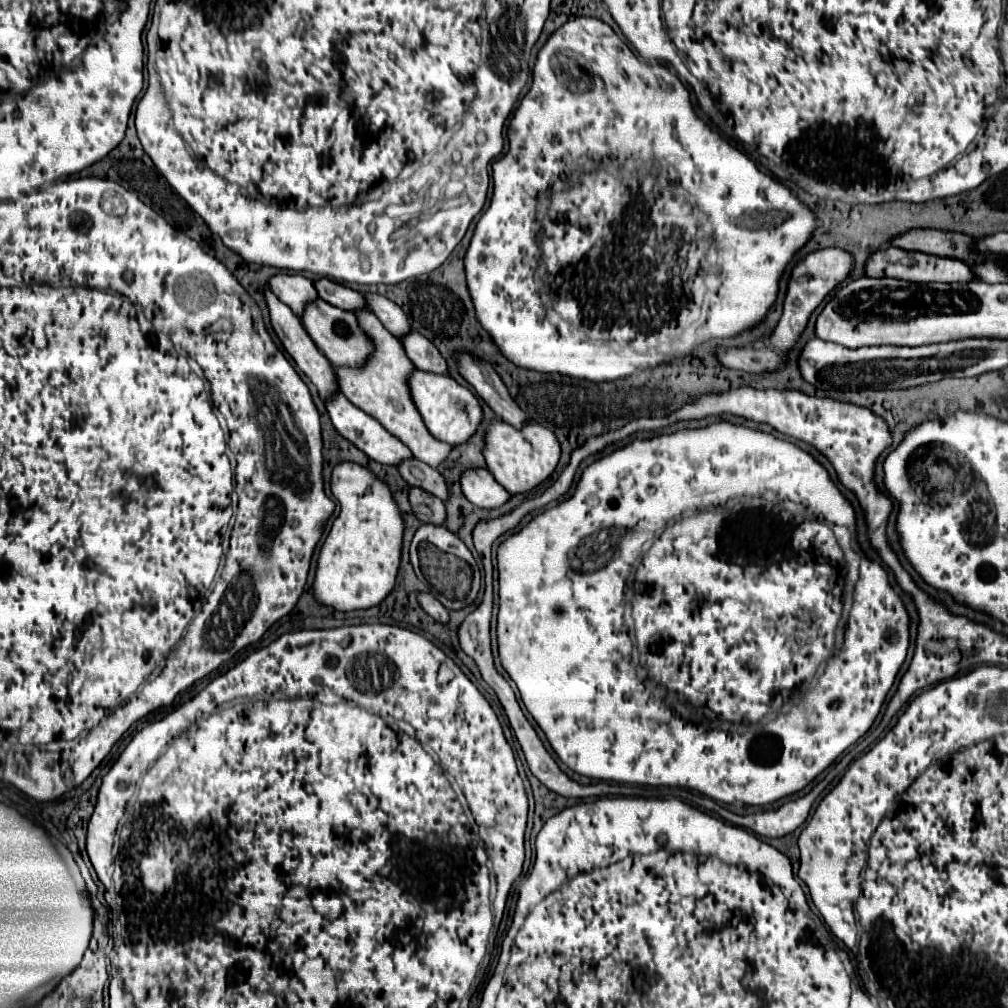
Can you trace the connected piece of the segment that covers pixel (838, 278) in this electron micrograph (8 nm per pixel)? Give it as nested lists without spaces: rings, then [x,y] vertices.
[[[827,247],[827,249],[817,249],[807,253],[797,265],[791,269],[791,277],[787,281],[787,291],[785,291],[785,301],[783,301],[783,315],[779,319],[779,325],[771,337],[771,343],[777,345],[779,349],[787,351],[793,347],[797,341],[799,333],[805,329],[809,315],[813,309],[827,297],[829,291],[833,291],[851,271],[851,255],[843,249],[837,247]]]

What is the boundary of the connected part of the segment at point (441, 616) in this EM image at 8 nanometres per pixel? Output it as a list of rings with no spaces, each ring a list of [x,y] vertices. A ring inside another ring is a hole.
[[[419,591],[419,593],[417,593],[417,601],[419,601],[419,605],[421,605],[433,619],[437,619],[437,621],[441,621],[441,623],[445,623],[445,621],[449,619],[447,609],[445,609],[435,597],[431,597],[429,593]]]

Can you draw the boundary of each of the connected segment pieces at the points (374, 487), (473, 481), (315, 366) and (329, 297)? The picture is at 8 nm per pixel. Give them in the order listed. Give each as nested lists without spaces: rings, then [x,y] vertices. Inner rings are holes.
[[[341,463],[333,469],[331,492],[341,510],[319,553],[315,597],[339,611],[379,605],[393,589],[399,569],[403,541],[403,519],[399,509],[389,487],[373,477],[369,469],[355,463]]]
[[[467,469],[461,473],[461,491],[477,507],[495,509],[501,507],[509,493],[503,489],[487,469]]]
[[[263,289],[263,295],[265,295],[265,303],[269,307],[269,315],[271,315],[271,325],[281,341],[281,345],[285,347],[285,351],[295,359],[297,367],[313,381],[313,385],[319,389],[319,395],[321,399],[327,399],[329,395],[333,395],[337,391],[337,383],[335,383],[335,373],[333,373],[333,367],[331,363],[327,361],[327,357],[317,349],[317,345],[313,343],[313,339],[307,335],[307,331],[303,329],[301,325],[301,319],[295,317],[295,313],[291,313],[291,309],[287,309],[287,305],[283,305],[273,293],[271,289]]]
[[[317,279],[315,283],[315,289],[319,293],[319,297],[339,309],[345,309],[345,311],[355,311],[355,309],[363,309],[365,307],[365,301],[363,301],[363,295],[341,285],[341,283],[335,283],[331,279]]]

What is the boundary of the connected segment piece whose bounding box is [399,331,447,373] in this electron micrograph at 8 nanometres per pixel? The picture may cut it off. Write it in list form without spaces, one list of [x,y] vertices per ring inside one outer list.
[[[411,331],[403,337],[399,337],[399,341],[403,343],[407,357],[411,359],[411,363],[417,369],[425,369],[425,371],[431,371],[431,373],[447,373],[445,359],[441,357],[437,347],[429,339]]]

